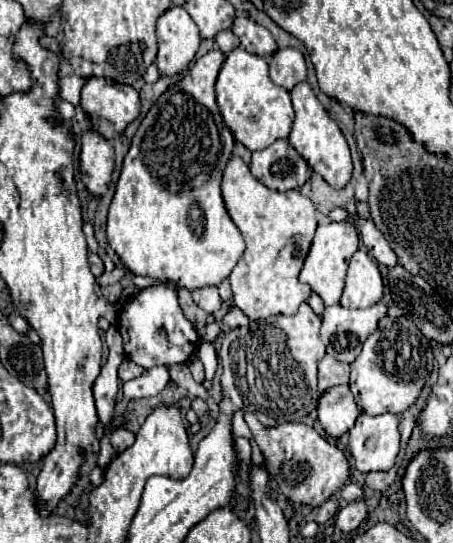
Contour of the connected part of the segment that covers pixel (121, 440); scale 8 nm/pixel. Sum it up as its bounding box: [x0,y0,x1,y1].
[111,430,135,452]

